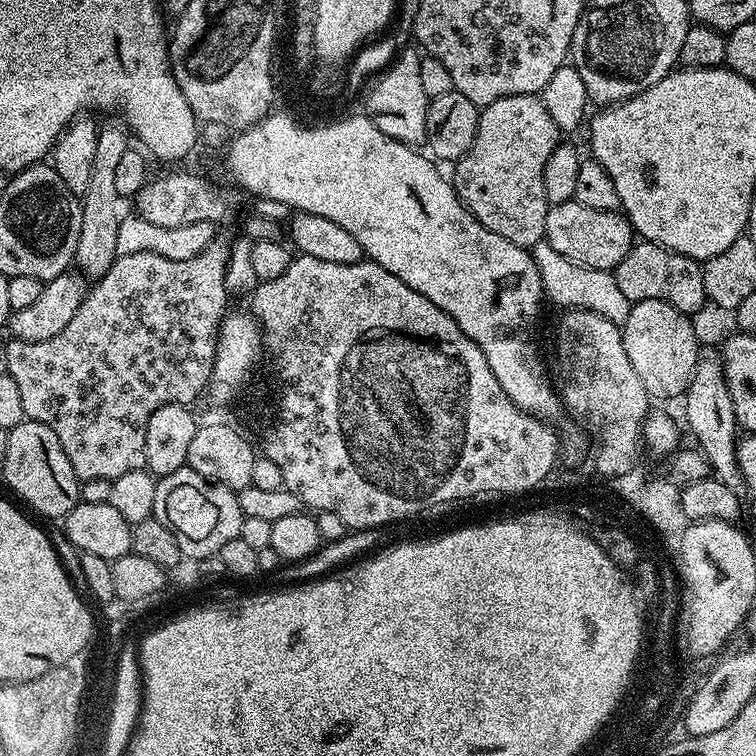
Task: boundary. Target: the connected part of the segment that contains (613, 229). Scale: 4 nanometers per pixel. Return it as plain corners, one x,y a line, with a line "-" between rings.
575,202
568,204
553,203
546,214
546,230
544,231
544,240
558,254
562,254
565,260
580,264
584,268
593,268
594,270
606,270
612,272
626,258
626,254
631,250
634,243
634,233
632,225
629,224
627,216
619,211
607,212
606,210
590,210
590,206
582,206

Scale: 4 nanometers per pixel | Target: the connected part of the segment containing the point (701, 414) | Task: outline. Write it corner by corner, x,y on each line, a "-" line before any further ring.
704,353
697,359
695,370
683,397
686,426
690,430
695,445
707,458
713,479
721,482
734,493
741,493
744,475
737,462
738,425
734,414
733,400
730,398
728,383
725,381
723,357

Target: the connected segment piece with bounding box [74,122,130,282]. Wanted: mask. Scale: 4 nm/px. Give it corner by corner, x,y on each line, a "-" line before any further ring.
123,123
108,124
96,133
96,149
94,150
94,174
90,178
90,186
84,191
80,217
82,230
78,230
78,246
76,247
75,267
81,277
95,282
101,280
110,270
110,266
118,255
118,226
122,219
119,212
122,197
114,186
114,170
122,158
122,154
130,146
130,133

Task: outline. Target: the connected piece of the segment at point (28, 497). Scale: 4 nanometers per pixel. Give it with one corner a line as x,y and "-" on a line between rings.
27,418
18,426
7,429
7,433
6,458
2,461
5,482
37,512
37,514
35,513
37,517
57,516
57,518
63,518
67,516
70,510
74,510
76,504
81,503
81,481
77,480
74,474
74,466
70,466
70,458
66,458
66,450
62,450
62,442
58,442
58,434
54,434
54,430
50,430
50,426

